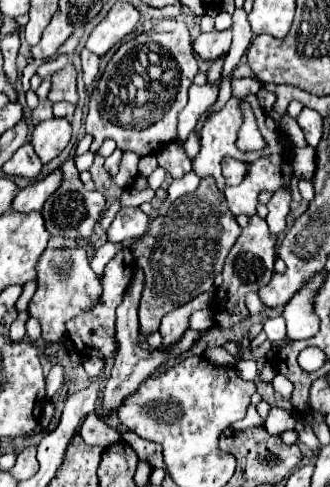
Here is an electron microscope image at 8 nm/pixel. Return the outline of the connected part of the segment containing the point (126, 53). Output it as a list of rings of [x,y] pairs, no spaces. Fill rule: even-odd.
[[[166,19],[146,33],[126,39],[106,65],[98,87],[90,95],[90,111],[86,117],[86,133],[92,135],[90,151],[96,153],[102,141],[112,137],[120,151],[146,157],[178,141],[176,115],[186,107],[186,91],[196,73],[198,61],[184,21]]]

